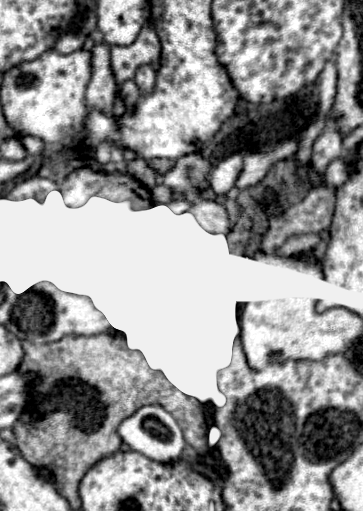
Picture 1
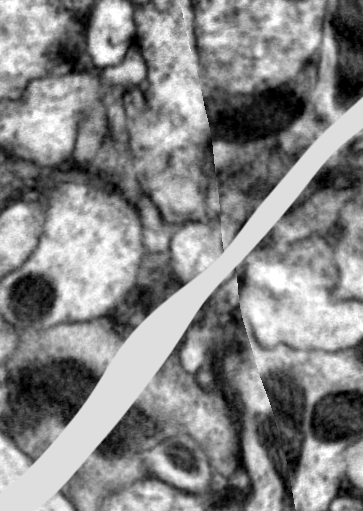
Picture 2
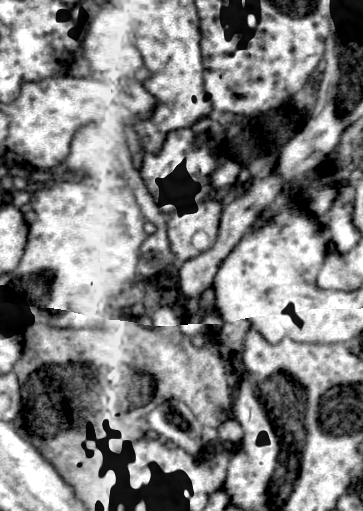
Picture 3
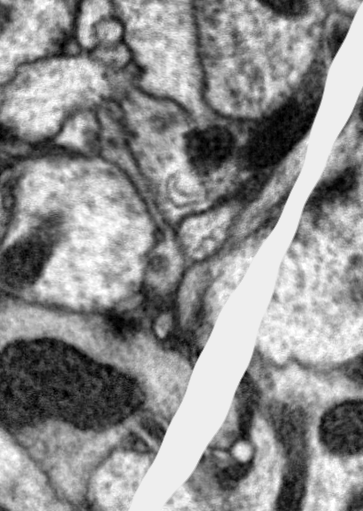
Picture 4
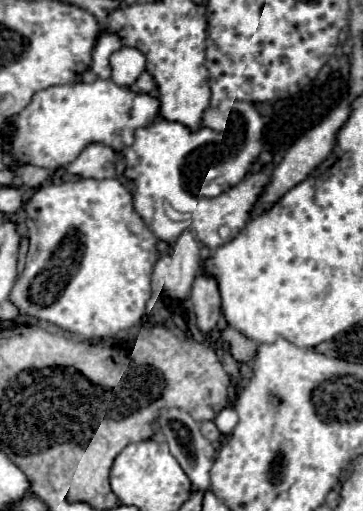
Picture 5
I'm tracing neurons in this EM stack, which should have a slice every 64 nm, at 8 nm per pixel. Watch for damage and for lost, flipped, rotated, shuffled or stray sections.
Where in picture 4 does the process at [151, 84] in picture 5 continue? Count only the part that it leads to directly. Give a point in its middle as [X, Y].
[117, 58]

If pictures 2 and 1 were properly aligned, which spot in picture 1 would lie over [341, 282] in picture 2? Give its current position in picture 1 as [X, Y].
[332, 276]

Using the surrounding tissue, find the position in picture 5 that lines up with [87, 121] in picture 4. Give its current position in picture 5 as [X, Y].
[101, 148]

